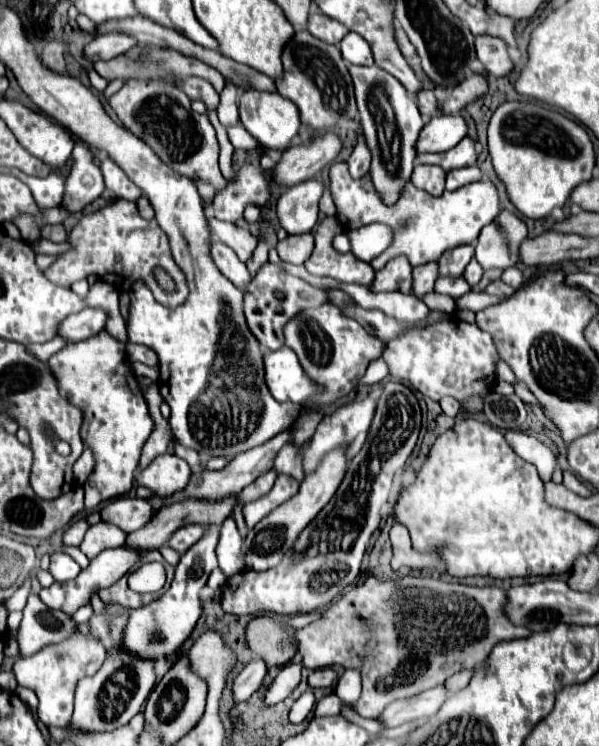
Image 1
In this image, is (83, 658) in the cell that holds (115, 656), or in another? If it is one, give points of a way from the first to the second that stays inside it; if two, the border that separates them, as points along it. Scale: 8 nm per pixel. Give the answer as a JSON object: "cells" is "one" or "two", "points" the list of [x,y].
{"cells":"two","points":[[71,723],[77,683],[85,677],[93,676],[96,674],[97,669],[100,669],[105,660],[105,642]]}

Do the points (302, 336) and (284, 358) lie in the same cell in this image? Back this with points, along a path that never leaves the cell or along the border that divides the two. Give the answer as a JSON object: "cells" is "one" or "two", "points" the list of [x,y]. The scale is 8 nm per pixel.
{"cells":"two","points":[[285,345],[289,346],[296,353],[306,376],[309,376],[321,388],[320,392],[315,393],[303,406]]}

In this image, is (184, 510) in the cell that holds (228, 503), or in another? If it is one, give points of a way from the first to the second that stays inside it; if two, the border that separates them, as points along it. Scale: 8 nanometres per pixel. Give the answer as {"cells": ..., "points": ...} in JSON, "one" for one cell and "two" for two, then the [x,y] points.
{"cells":"one","points":[[206,509]]}

